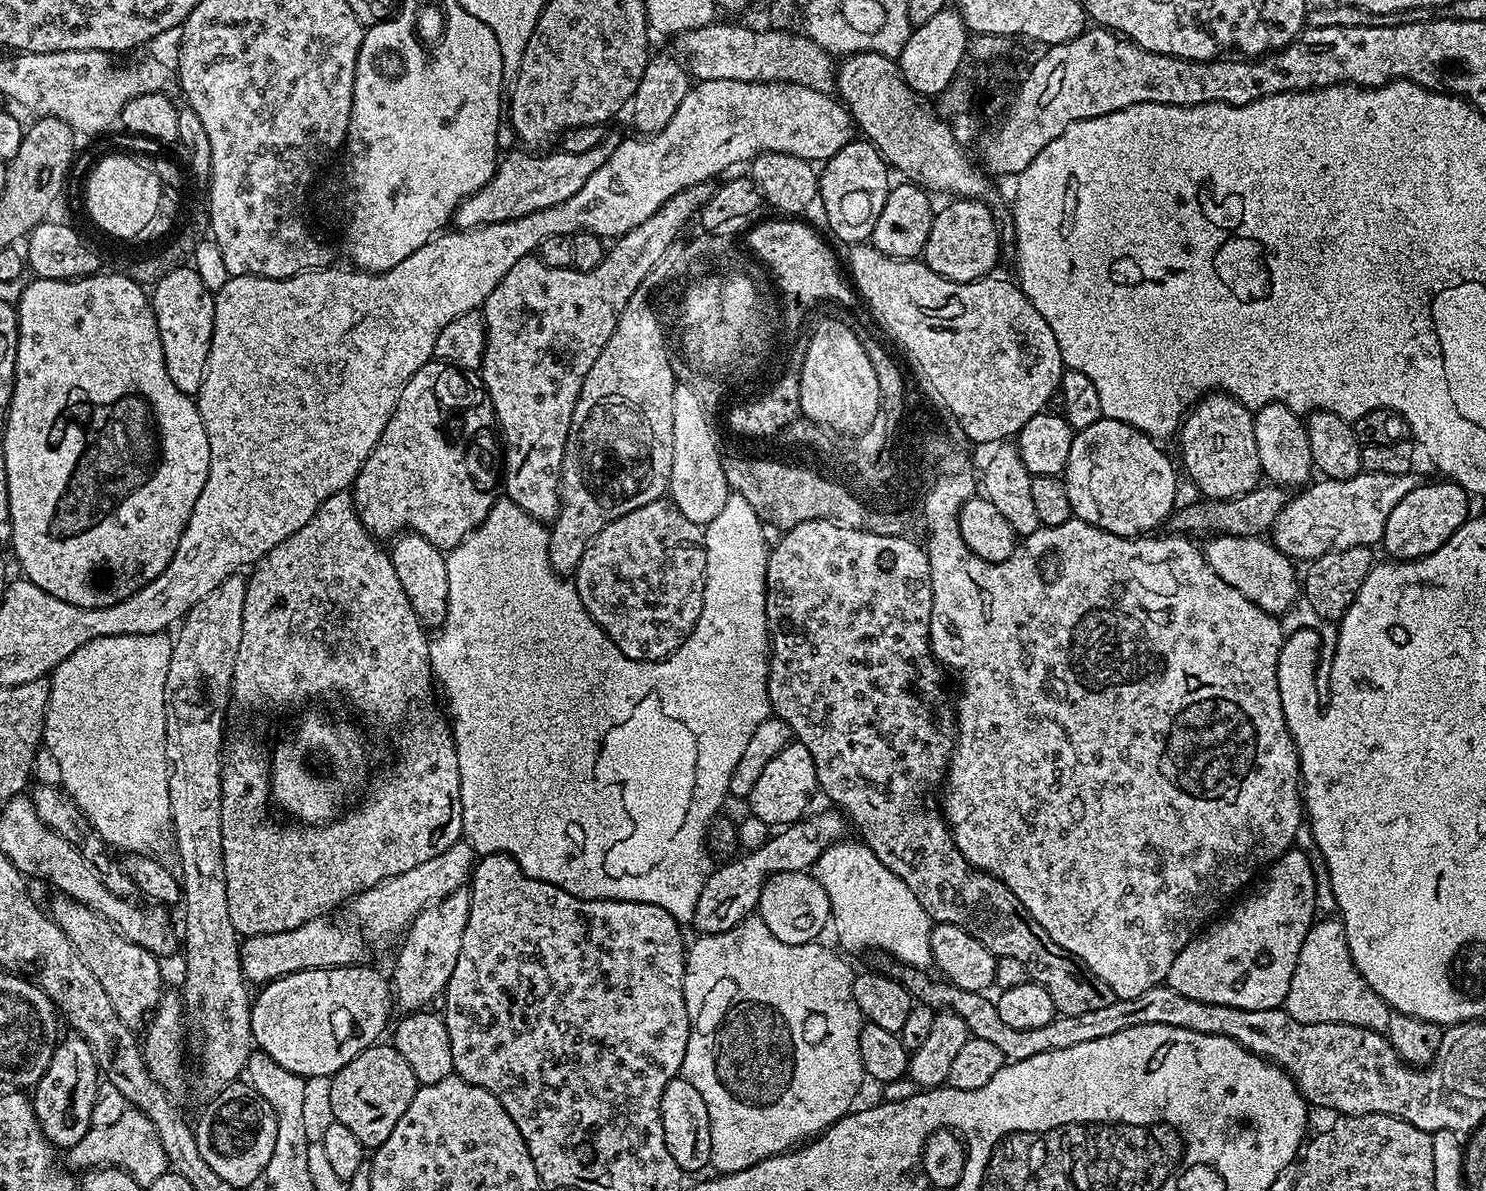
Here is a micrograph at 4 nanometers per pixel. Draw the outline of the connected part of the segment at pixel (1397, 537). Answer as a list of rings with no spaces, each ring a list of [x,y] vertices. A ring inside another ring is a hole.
[[[1447,478],[1441,479],[1441,481],[1441,484],[1417,483],[1416,488],[1410,490],[1410,494],[1406,494],[1406,498],[1402,498],[1402,502],[1398,502],[1398,506],[1394,506],[1390,518],[1386,518],[1386,530],[1384,531],[1382,548],[1385,548],[1392,555],[1389,557],[1393,561],[1420,560],[1423,556],[1429,556],[1434,550],[1438,550],[1438,546],[1445,544],[1464,525],[1464,521],[1469,519],[1469,493],[1465,492],[1464,487],[1460,484]]]

